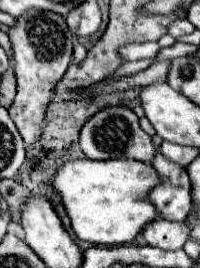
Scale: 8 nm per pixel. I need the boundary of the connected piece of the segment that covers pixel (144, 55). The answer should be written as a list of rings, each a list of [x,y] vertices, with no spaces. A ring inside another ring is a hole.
[[[132,43],[124,45],[120,49],[120,55],[124,61],[136,61],[136,59],[154,59],[160,51],[158,43]]]

